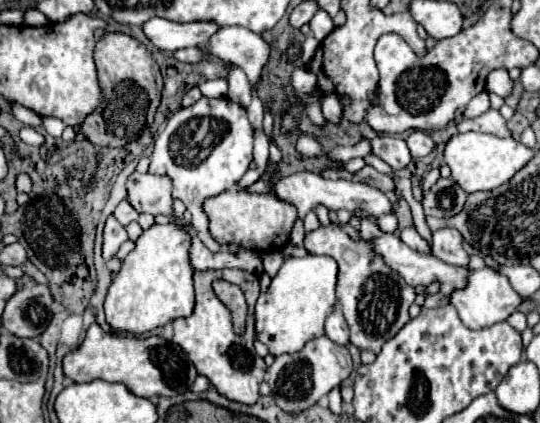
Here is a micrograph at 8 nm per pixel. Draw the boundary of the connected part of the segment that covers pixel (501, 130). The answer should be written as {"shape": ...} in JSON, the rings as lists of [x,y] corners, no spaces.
{"shape":[[[489,109],[483,115],[479,115],[479,117],[471,119],[471,121],[457,123],[457,131],[459,133],[481,131],[481,133],[497,135],[497,137],[511,137],[511,131],[507,129],[507,121],[503,119],[503,115],[497,109]]]}

